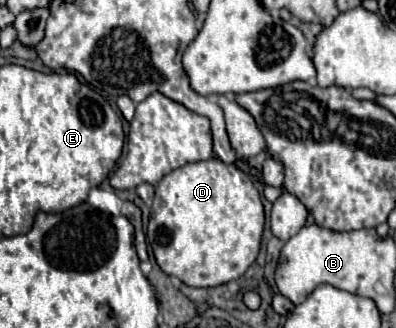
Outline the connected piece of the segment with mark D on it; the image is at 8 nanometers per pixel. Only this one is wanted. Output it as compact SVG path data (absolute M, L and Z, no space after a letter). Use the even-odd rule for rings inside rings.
M205 160L205 162L191 162L177 170L171 170L155 188L149 228L147 228L147 242L151 242L153 254L161 270L169 276L177 276L187 286L209 288L219 286L231 280L241 278L245 270L255 262L259 254L261 234L263 234L265 214L259 190L255 188L249 174L235 166L227 166L221 160Z

